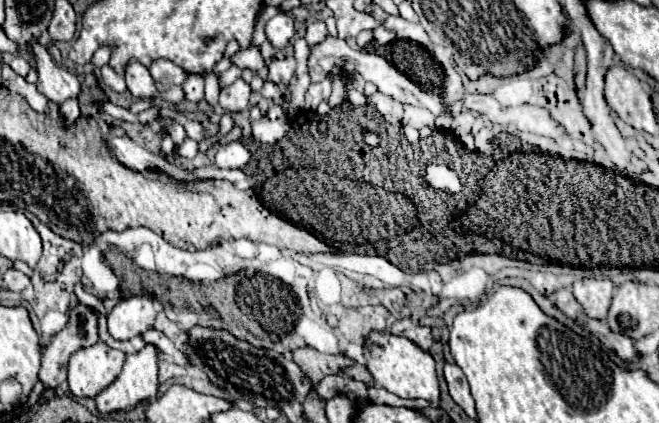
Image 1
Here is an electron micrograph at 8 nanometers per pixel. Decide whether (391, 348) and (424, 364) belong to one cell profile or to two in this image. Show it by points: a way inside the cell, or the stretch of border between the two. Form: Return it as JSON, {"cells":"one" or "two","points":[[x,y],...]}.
{"cells":"one","points":[[405,361]]}

